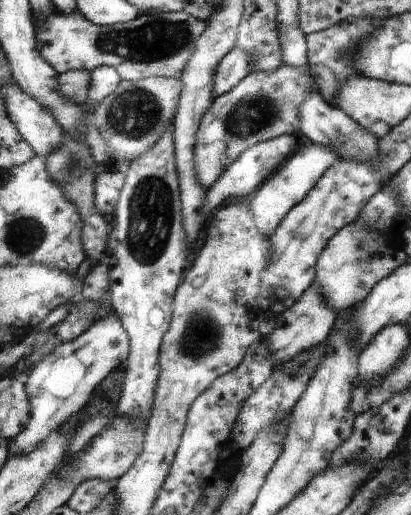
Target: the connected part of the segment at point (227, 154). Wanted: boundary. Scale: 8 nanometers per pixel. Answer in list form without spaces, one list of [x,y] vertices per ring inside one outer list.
[[[283,64],[275,72],[254,70],[233,90],[214,97],[213,106],[203,115],[194,150],[199,181],[209,189],[223,170],[247,148],[281,135],[298,135],[302,104],[311,98],[313,92],[321,94],[309,64],[305,68]]]

